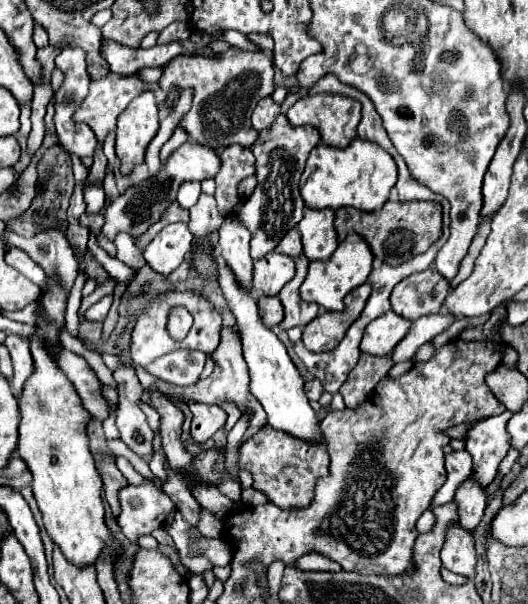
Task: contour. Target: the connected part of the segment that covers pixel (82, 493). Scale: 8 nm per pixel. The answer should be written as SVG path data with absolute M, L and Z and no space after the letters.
M47 275L45 291L37 303L39 313L35 317L35 333L29 341L35 371L29 375L29 381L19 395L21 423L17 453L33 473L31 487L49 537L61 547L69 561L83 567L97 561L103 545L111 545L117 553L119 543L105 525L101 501L103 481L95 469L87 437L87 423L91 415L83 403L79 403L75 387L71 387L71 381L57 365L57 351L61 347L59 333L65 327L67 291L55 283L55 275Z

